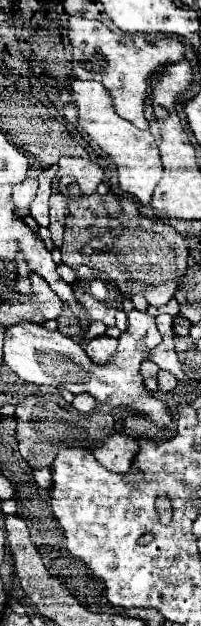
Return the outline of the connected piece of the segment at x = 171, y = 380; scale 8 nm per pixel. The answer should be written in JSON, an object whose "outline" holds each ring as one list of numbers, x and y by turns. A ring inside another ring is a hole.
{"outline":[[159,371,157,383,159,383,159,393,169,395,169,393,173,393,173,389,175,389,175,385,177,385,177,379,175,379,169,371]]}

